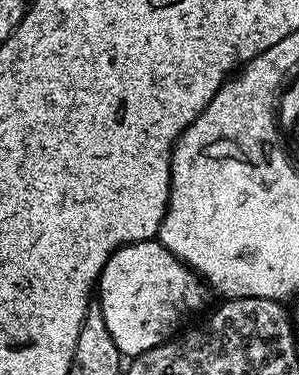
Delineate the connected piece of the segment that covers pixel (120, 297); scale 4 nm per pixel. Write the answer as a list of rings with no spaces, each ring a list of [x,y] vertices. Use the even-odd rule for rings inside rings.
[[[157,238],[114,250],[99,281],[103,322],[107,322],[107,330],[111,330],[111,338],[115,338],[115,346],[125,358],[173,339],[182,331],[184,320],[199,311],[208,296],[211,292],[205,281]]]

